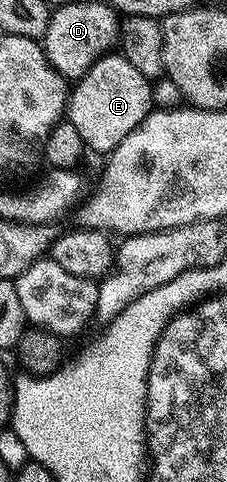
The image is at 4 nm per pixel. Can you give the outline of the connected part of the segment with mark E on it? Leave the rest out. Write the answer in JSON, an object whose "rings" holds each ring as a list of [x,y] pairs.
{"rings":[[[121,54],[100,57],[73,85],[68,96],[68,118],[91,153],[113,152],[128,134],[132,134],[132,130],[141,126],[154,104],[151,87],[151,81]]]}

